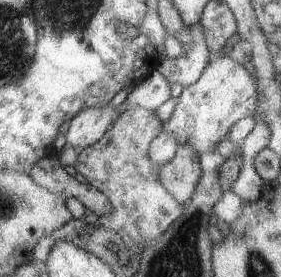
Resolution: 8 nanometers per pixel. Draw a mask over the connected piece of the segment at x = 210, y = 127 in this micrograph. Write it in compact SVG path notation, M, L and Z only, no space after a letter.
M229 56L211 62L203 77L183 89L176 100L175 111L165 123L164 131L175 133L179 143L191 143L197 155L203 157L215 152L217 145L227 138L231 129L249 115L257 116L259 107L259 90L256 77L249 73L244 64Z

